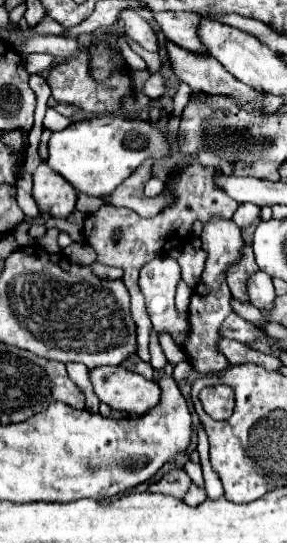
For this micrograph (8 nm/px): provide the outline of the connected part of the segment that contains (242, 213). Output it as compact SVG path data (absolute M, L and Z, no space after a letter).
M242 203L238 209L236 209L236 213L234 213L234 223L240 227L240 229L244 229L244 227L248 227L256 217L260 215L260 207L258 205L254 205L254 203Z

